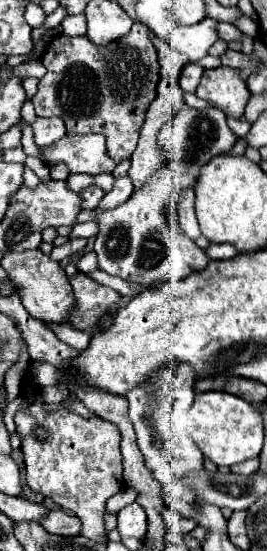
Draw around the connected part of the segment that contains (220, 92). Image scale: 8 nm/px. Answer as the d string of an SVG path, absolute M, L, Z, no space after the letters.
M227 66L205 70L197 86L197 96L223 110L231 118L241 118L251 98L247 84L239 78L239 70Z

